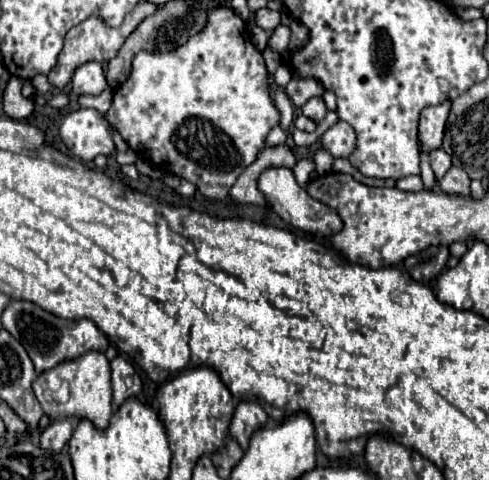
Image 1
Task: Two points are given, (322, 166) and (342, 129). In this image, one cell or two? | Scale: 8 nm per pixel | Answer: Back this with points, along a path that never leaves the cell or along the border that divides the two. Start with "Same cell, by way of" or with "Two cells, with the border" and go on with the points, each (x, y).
Two cells, with the border (319, 144), (323, 145), (323, 148), (326, 148), (334, 156), (334, 158)

